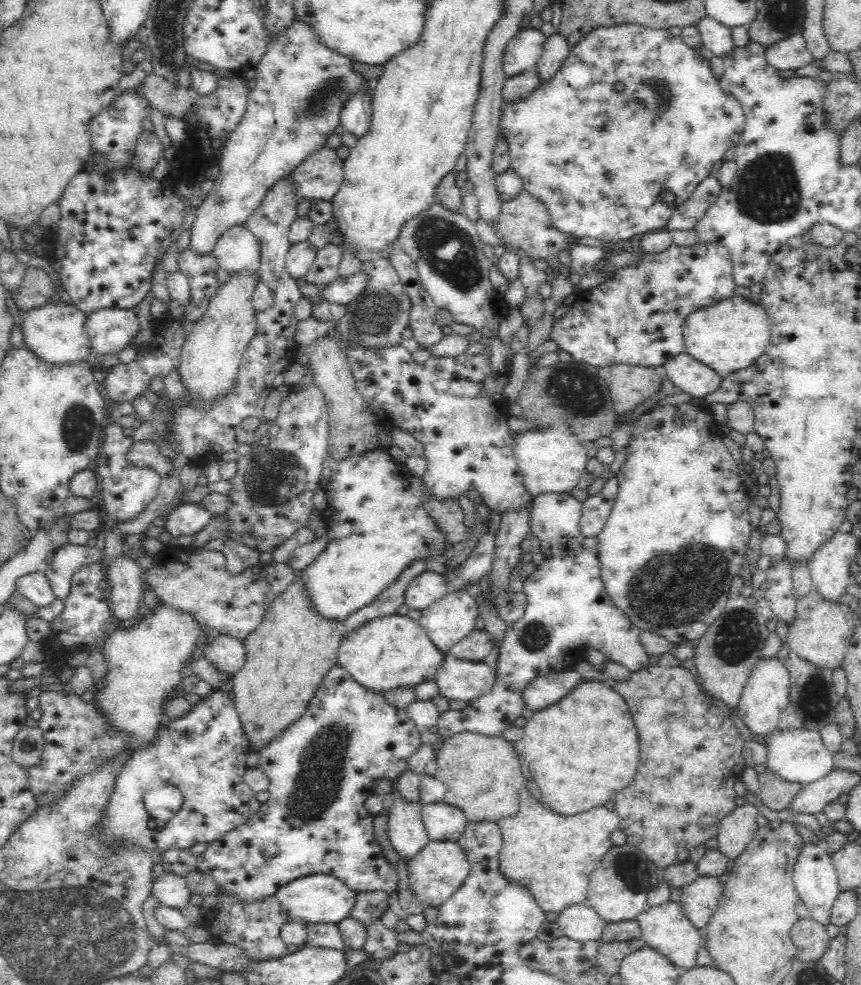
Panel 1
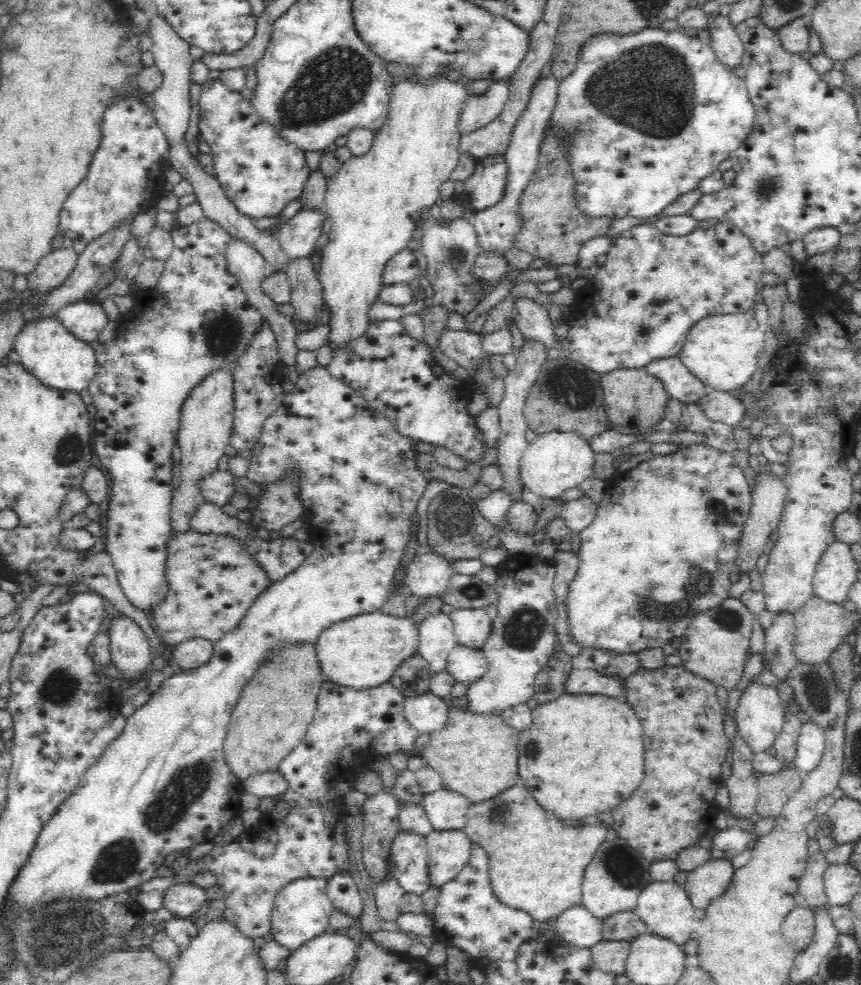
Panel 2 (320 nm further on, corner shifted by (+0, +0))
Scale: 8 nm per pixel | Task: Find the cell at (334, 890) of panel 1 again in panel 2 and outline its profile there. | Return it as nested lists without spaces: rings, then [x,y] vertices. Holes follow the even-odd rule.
[[[299,878],[285,884],[275,894],[269,937],[292,950],[329,929],[329,918],[335,908],[328,897],[328,879]]]

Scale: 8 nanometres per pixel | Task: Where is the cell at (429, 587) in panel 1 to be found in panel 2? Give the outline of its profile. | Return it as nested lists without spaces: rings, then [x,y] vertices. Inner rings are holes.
[[[420,551],[408,565],[406,584],[410,596],[420,598],[441,596],[453,576],[452,566],[433,551]]]

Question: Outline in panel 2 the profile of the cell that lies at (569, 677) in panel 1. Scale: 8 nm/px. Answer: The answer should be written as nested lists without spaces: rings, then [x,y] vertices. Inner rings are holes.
[[[572,668],[565,678],[563,690],[566,695],[624,696],[620,680],[590,669]]]

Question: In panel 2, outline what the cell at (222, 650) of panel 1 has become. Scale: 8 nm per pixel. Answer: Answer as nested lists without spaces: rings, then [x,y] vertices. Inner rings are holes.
[[[192,638],[174,646],[172,652],[182,670],[192,670],[210,662],[214,656],[214,643],[204,638]]]

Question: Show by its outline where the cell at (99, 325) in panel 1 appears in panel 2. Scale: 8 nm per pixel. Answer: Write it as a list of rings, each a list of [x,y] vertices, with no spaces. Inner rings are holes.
[[[78,300],[64,303],[57,310],[56,315],[68,331],[87,343],[96,340],[98,334],[108,324],[108,316],[104,312],[102,302],[92,303]]]

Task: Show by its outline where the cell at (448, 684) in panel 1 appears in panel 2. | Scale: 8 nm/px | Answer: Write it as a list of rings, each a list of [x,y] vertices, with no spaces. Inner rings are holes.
[[[456,645],[449,652],[445,671],[455,678],[455,682],[470,686],[486,674],[488,664],[483,650]]]

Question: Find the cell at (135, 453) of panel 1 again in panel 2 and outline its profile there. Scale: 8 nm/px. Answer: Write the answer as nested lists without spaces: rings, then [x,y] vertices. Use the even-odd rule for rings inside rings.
[[[214,469],[203,474],[197,480],[197,487],[206,502],[224,506],[229,502],[229,496],[235,493],[233,474],[227,470]]]

